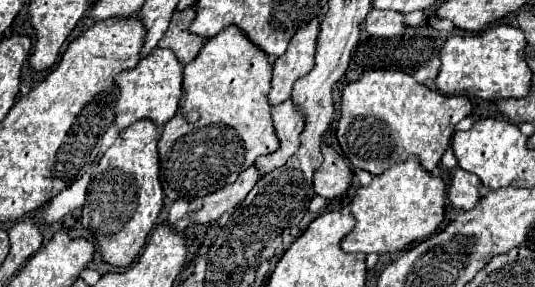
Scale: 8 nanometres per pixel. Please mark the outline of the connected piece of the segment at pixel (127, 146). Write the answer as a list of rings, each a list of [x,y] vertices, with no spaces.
[[[140,119],[132,123],[102,155],[88,183],[88,197],[82,209],[82,227],[86,235],[100,245],[102,255],[110,265],[130,267],[136,261],[162,211],[164,191],[160,185],[158,139],[160,133],[154,121]]]

